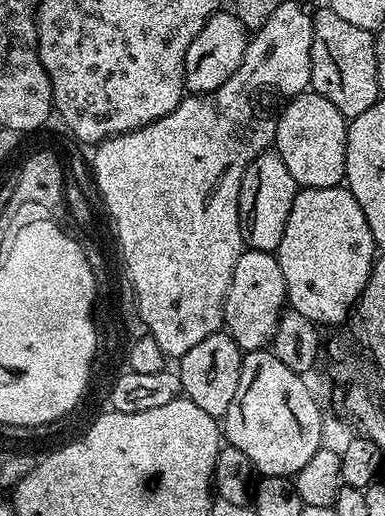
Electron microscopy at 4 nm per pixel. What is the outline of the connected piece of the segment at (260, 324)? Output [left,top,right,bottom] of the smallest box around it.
[223,248,287,353]

